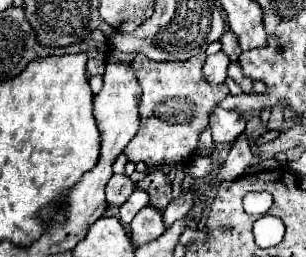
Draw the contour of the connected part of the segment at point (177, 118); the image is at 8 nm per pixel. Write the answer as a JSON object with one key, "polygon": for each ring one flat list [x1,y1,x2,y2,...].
{"polygon":[[204,52,186,62,150,62,144,56,134,58,134,70,144,88,140,102,140,130,124,148,130,162,144,162,146,166,178,166,192,160,196,154,200,130,208,126,210,112,228,96,226,84,208,84,202,78]]}

